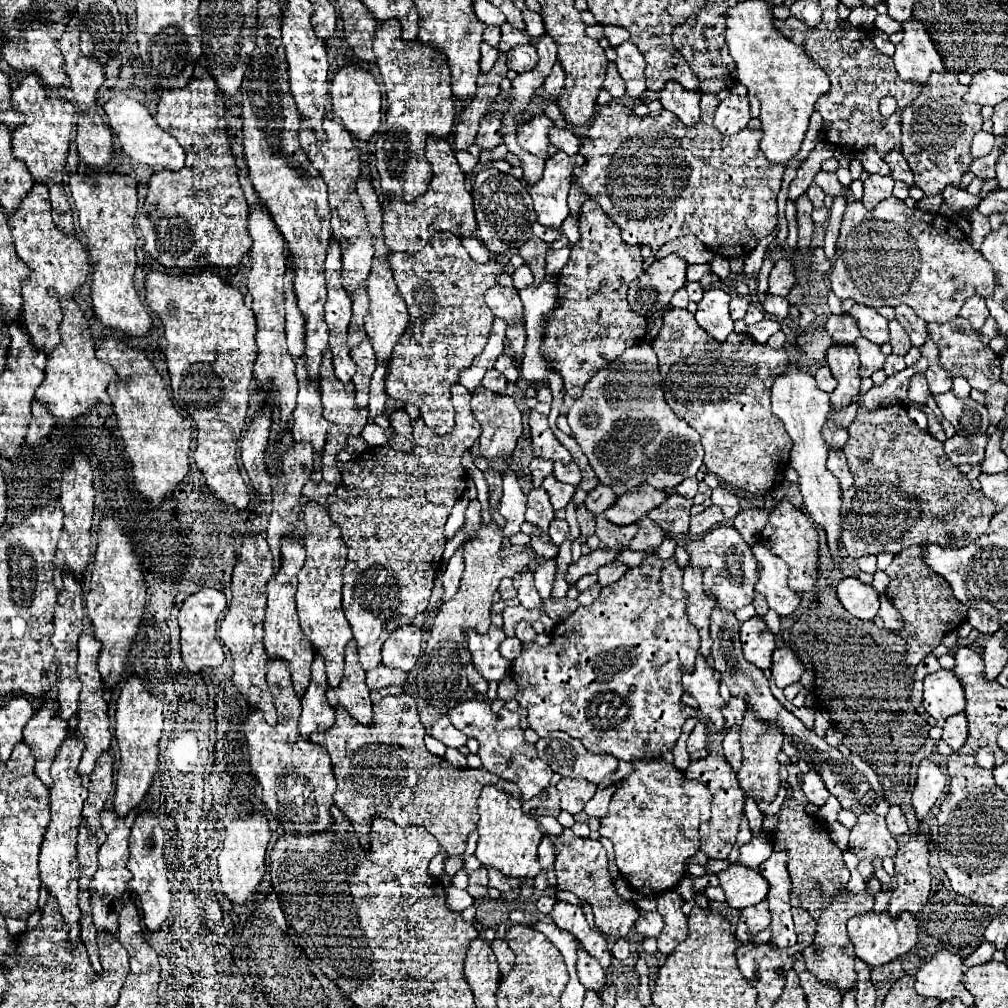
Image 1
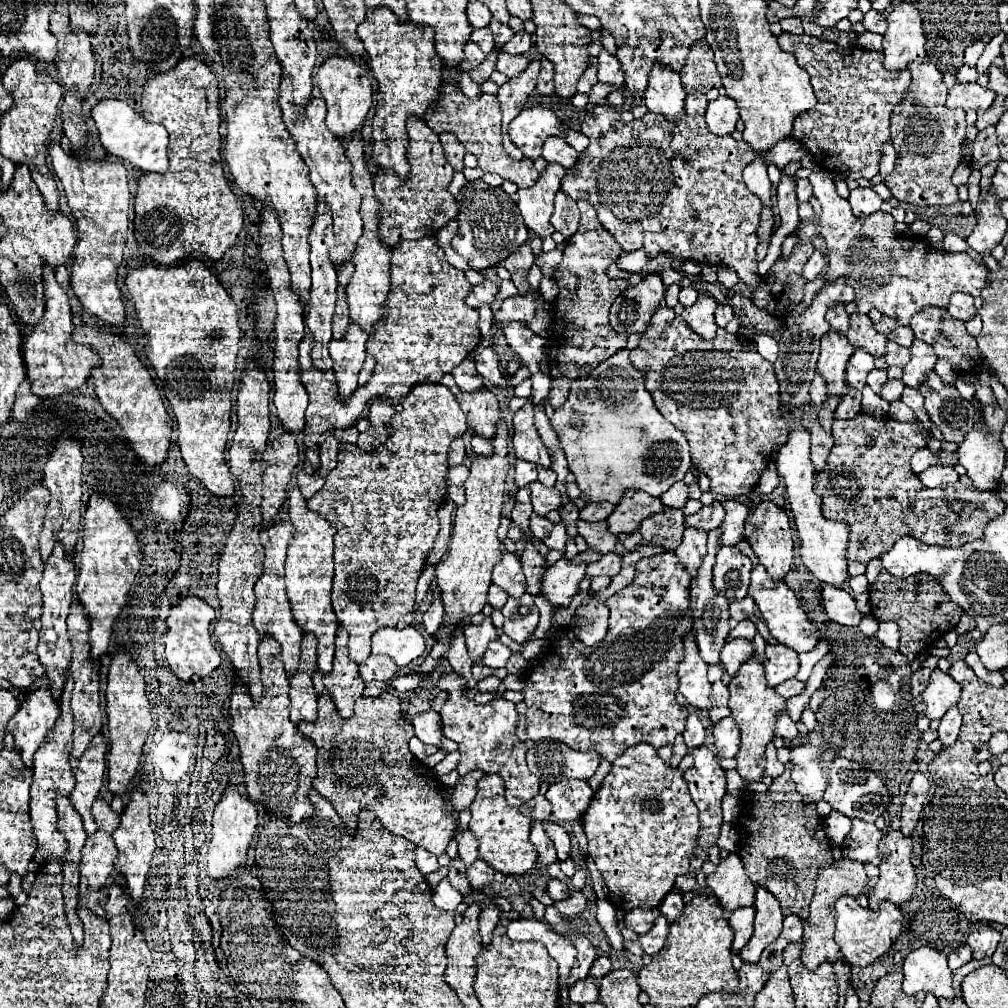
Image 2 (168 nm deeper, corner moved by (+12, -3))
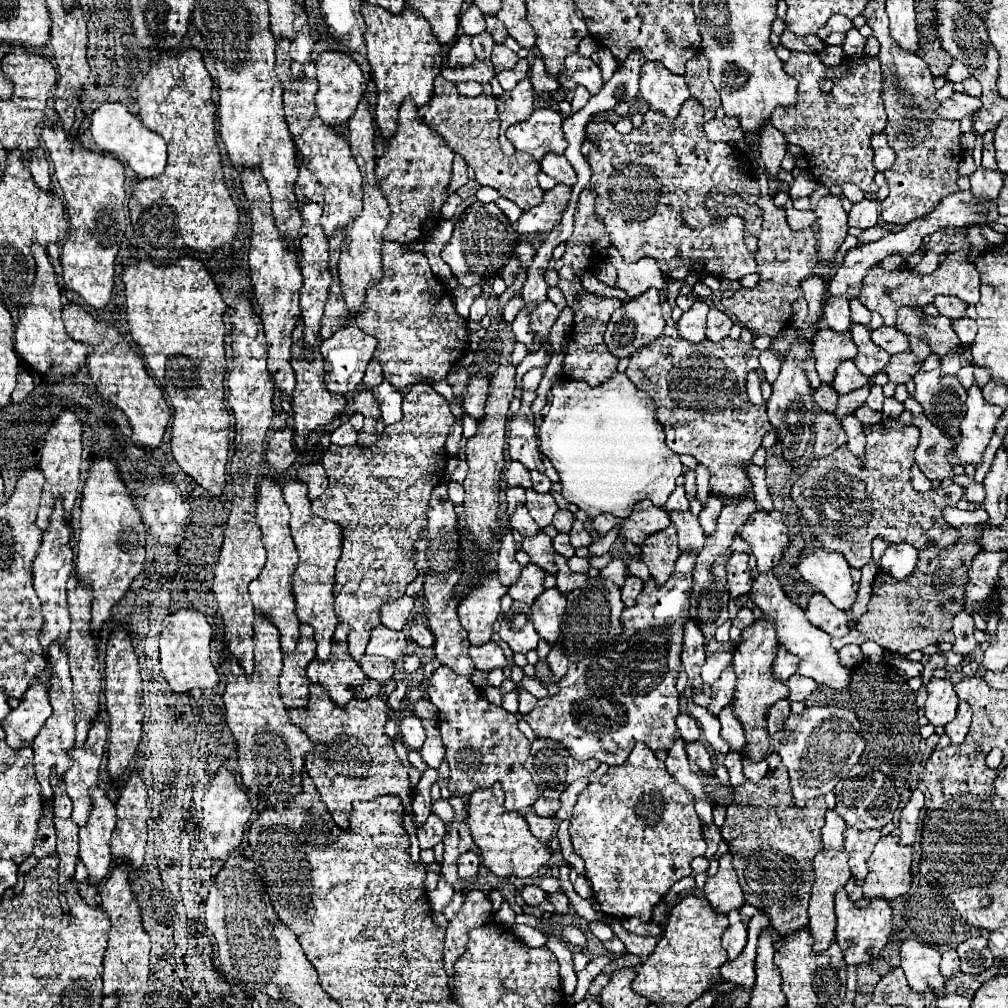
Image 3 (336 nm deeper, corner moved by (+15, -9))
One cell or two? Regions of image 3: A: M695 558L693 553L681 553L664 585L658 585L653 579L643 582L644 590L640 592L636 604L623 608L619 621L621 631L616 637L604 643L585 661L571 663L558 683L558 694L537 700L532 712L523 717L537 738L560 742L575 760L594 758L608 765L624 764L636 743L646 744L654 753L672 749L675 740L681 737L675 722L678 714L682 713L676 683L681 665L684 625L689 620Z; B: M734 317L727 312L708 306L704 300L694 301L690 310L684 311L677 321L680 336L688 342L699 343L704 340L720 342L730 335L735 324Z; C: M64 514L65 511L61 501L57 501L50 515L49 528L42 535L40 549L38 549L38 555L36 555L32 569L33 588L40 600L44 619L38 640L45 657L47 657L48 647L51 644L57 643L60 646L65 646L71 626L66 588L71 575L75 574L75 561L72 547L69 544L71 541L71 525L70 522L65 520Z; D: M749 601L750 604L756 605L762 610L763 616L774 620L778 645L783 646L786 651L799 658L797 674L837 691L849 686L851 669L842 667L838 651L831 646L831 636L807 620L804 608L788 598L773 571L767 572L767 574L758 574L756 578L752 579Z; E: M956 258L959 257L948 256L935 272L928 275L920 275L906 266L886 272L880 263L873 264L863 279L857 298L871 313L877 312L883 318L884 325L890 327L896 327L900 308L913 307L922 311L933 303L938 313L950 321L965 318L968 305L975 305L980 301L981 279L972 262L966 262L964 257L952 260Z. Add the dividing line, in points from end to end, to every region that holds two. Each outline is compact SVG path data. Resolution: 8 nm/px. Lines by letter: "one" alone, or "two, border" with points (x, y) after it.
A: one
B: two, border (711, 309), (706, 316), (706, 338)
C: one
D: one
E: two, border (934, 302), (933, 300), (939, 294), (943, 294), (958, 297), (968, 304)

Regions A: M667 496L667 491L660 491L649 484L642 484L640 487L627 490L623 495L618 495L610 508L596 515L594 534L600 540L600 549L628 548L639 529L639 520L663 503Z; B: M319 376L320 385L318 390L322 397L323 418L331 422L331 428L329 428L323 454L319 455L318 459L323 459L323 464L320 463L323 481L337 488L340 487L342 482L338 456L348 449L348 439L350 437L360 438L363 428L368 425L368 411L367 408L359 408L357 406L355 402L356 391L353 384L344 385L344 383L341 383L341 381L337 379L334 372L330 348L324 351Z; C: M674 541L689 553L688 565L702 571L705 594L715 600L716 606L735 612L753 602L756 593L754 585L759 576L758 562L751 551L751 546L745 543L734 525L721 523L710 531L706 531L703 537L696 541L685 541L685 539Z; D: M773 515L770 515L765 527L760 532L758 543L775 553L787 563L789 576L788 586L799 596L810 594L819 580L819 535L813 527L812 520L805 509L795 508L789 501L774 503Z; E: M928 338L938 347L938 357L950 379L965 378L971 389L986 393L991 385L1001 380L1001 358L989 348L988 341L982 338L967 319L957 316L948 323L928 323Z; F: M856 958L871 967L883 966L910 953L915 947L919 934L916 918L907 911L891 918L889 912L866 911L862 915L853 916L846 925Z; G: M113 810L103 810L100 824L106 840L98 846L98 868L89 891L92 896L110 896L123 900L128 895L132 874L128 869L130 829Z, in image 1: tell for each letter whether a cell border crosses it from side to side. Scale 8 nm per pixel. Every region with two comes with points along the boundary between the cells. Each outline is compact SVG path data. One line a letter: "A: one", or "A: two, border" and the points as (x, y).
A: two, border (601, 514), (614, 524), (637, 523)
B: one
C: one
D: one
E: one
F: one
G: one

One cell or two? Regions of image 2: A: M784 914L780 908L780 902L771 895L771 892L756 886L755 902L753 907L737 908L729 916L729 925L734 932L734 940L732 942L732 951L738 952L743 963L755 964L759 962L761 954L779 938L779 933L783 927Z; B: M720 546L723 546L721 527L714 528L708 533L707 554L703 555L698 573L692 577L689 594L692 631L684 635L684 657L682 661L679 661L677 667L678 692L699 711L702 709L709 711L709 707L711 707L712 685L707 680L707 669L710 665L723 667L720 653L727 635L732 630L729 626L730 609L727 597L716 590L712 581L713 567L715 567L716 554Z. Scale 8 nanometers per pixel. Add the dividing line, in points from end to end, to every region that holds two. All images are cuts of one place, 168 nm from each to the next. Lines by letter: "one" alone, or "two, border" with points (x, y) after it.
A: two, border (752, 907), (754, 910), (752, 934), (738, 953)
B: two, border (693, 631), (695, 644), (698, 647), (700, 656), (709, 665)

